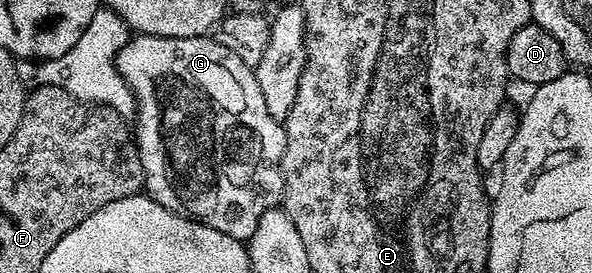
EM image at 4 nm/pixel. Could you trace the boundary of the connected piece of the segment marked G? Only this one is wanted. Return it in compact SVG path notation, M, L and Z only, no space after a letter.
M137 34L130 37L129 42L117 53L117 71L123 76L123 80L131 88L133 98L137 102L135 111L135 141L139 160L143 164L145 173L144 189L148 197L154 198L159 205L176 214L183 214L195 222L201 222L205 226L215 228L219 232L227 232L227 236L235 236L242 240L248 240L255 232L255 226L268 210L280 207L285 192L285 181L281 171L281 161L285 151L285 128L282 123L267 112L267 103L263 101L263 92L259 92L259 80L254 67L243 64L235 52L223 48L223 44L217 42L216 37L204 38L160 38L154 34Z

